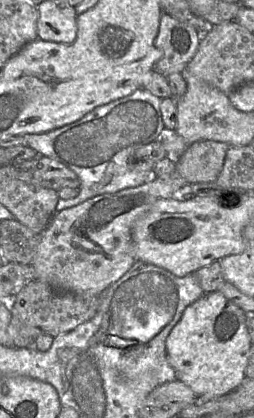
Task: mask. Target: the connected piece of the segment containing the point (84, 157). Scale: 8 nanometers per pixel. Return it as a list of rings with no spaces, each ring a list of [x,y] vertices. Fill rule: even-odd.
[[[141,88],[126,97],[96,107],[71,124],[46,133],[22,135],[28,146],[39,155],[61,162],[79,177],[78,195],[72,199],[59,199],[56,212],[97,195],[137,187],[157,178],[154,170],[138,172],[130,169],[130,158],[136,149],[157,140],[165,128],[161,100]]]

